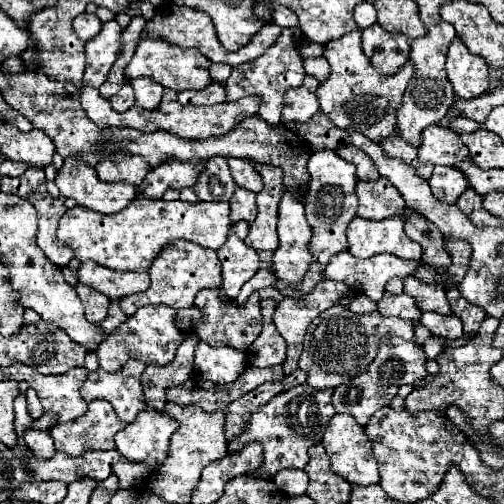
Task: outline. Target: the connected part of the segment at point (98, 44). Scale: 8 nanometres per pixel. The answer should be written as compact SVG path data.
M111 20L103 24L101 34L97 34L91 42L85 44L87 66L85 66L83 84L99 88L105 82L111 66L121 54L121 32L123 28L119 26L119 22Z

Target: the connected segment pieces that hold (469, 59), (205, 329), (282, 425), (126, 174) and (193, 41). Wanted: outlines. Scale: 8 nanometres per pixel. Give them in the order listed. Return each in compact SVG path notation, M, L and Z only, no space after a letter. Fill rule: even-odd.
M455 38L449 46L445 70L457 98L471 100L489 88L489 68L485 60L473 56L459 38Z
M219 288L201 290L195 296L195 306L199 306L199 310L203 310L203 322L199 322L199 326L195 326L195 334L213 348L231 346L239 352L245 352L255 342L255 338L259 336L259 330L261 330L261 324L263 324L259 302L261 302L261 298L259 298L257 292L253 292L247 302L235 304L235 302L223 300L223 294L221 294Z
M303 384L281 392L279 396L271 398L265 406L251 414L247 430L229 442L229 452L239 452L249 442L261 442L265 450L265 460L261 468L255 472L255 478L273 478L279 470L285 468L303 468L309 460L307 448L319 444L327 430L327 422L333 418L335 408L331 404L333 390L313 390L311 386Z
M117 152L111 158L103 158L99 160L99 166L95 166L97 176L103 182L125 182L133 186L139 186L143 182L149 168L151 166L145 158L127 152Z
M165 2L157 8L155 16L145 24L143 28L143 34L141 34L141 40L143 38L163 38L175 46L181 46L181 48L199 48L199 52L203 52L203 56L207 56L211 62L215 64L229 64L229 66L239 66L243 62L251 62L255 60L257 56L261 56L281 34L281 28L277 24L267 24L263 26L255 38L243 48L243 50L237 50L237 52L227 52L223 50L221 42L217 40L217 34L215 34L215 26L211 22L211 18L207 14L203 14L201 10L191 10L191 8L183 8L183 6L177 6L173 2Z

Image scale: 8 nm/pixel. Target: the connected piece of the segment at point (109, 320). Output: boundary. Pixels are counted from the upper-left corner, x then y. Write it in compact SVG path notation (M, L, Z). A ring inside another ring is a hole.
M111 300L109 316L107 316L99 326L101 326L101 330L103 330L105 334L111 334L123 320L127 320L127 316L123 314L123 310L121 310L121 306L119 306L119 300Z

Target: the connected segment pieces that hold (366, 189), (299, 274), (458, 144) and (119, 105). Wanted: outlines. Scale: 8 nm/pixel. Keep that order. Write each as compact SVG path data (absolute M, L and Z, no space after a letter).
M377 178L373 182L357 182L355 194L359 198L359 208L357 216L367 218L367 220L385 220L397 214L403 214L405 210L405 200L387 182L387 178Z
M295 188L285 190L283 198L281 198L281 206L279 206L279 222L277 222L277 230L279 230L279 248L273 252L273 270L277 274L279 280L287 282L289 286L297 288L305 276L305 272L311 266L311 252L309 252L309 240L311 240L311 228L305 220L305 210L303 210L303 202L299 202L295 198Z
M431 124L423 130L421 136L423 144L419 148L419 160L423 164L445 164L445 166L457 166L463 158L469 156L467 146L459 140L459 136L439 124Z
M125 82L125 84L121 86L119 94L111 96L111 98L109 98L109 102L111 102L111 108L113 108L115 112L127 112L129 108L133 108L135 98L133 98L133 90L131 90L129 82Z

